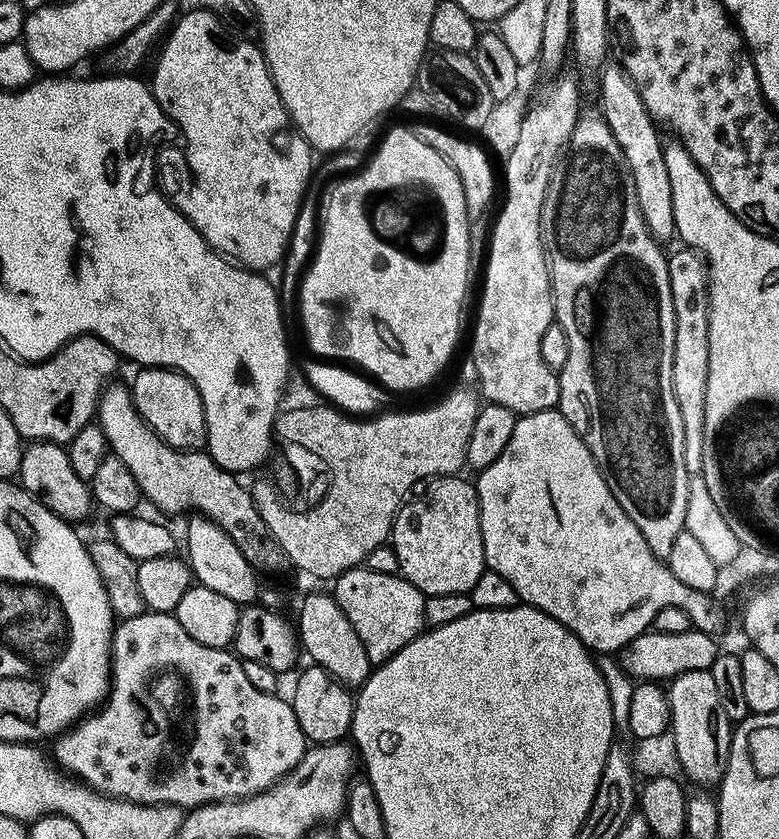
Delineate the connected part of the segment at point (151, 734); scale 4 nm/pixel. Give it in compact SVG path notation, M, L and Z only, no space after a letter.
M150 612L129 620L121 620L115 625L112 634L112 666L110 669L110 687L103 704L91 714L85 715L79 724L67 732L55 737L55 763L69 777L99 792L102 796L110 796L117 800L128 800L131 804L173 804L185 810L201 808L203 804L219 804L230 800L245 800L248 796L256 796L267 788L277 784L284 775L304 757L306 741L302 734L302 726L298 726L298 718L294 714L291 703L284 700L276 692L258 690L246 679L246 670L239 656L228 648L211 648L202 646L202 642L194 642L186 630L176 621L175 615L166 612Z

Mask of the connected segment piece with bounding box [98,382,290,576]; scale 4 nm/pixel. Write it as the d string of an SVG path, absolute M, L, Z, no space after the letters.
M109 383L100 393L98 423L106 434L111 455L122 458L130 474L134 474L141 497L152 502L164 514L188 512L214 522L230 534L230 542L242 550L242 558L250 562L257 574L264 575L265 572L268 576L280 576L289 571L288 556L270 534L266 522L262 522L262 514L258 514L251 491L233 473L215 464L207 451L181 450L162 442L138 414L131 391L116 383Z

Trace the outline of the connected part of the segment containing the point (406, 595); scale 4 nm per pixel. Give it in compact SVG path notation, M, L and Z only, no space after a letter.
M357 566L335 577L335 584L336 602L342 608L342 614L350 618L350 626L354 626L358 638L362 638L362 646L366 646L366 654L373 666L394 658L398 650L425 631L425 595L403 576L378 574L366 566Z

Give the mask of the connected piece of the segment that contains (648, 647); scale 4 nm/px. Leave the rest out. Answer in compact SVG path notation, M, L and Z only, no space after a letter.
M688 627L682 634L666 634L649 630L618 653L618 661L624 673L636 682L671 682L684 672L711 670L718 655L717 637L707 636L697 628Z

